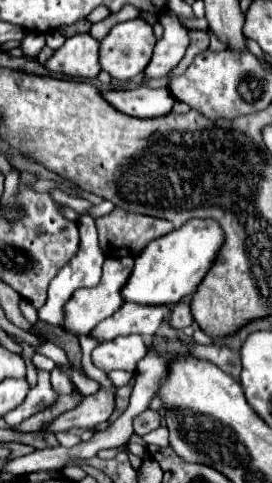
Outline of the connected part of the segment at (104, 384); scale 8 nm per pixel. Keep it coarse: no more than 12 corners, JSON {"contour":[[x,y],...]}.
{"contour":[[78,335],[82,367],[100,383],[94,395],[48,425],[52,433],[94,429],[114,411],[116,387],[96,369],[90,353],[98,341]]}

